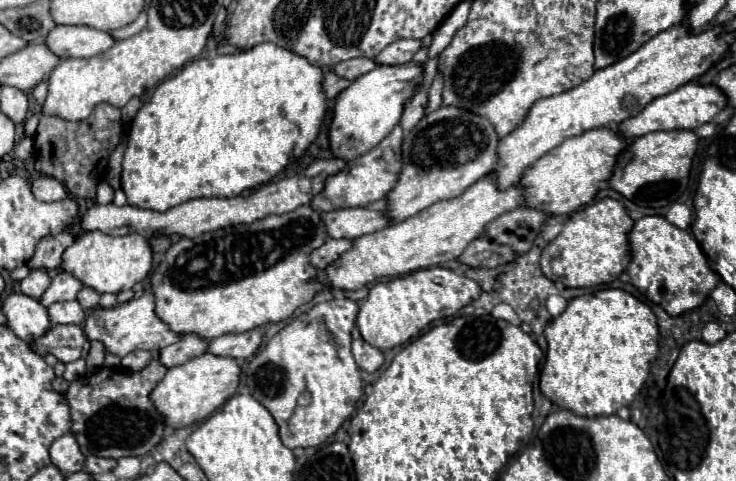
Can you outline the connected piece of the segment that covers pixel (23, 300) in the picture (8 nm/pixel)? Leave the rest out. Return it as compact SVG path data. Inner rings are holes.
M12 292L2 302L2 314L6 316L6 326L24 342L40 338L52 326L46 308L26 294Z

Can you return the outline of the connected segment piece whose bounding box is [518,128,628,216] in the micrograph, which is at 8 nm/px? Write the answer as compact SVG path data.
M612 128L588 130L578 138L568 138L540 160L530 164L522 174L518 186L524 190L524 206L542 208L546 214L570 214L586 206L600 190L600 186L610 178L616 154L628 142L616 136Z

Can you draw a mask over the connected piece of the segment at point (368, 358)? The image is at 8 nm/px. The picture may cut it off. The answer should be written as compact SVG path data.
M362 338L358 340L352 340L352 354L354 354L354 360L356 364L366 370L366 372L374 372L378 370L382 364L384 364L384 356L378 348L366 344Z

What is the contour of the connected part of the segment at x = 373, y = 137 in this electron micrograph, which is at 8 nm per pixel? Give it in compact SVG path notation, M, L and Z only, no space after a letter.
M408 62L404 66L376 66L374 70L352 80L352 84L336 96L332 108L332 122L328 128L332 156L350 162L376 148L400 122L404 102L408 102L412 90L422 84L422 78L424 68Z

